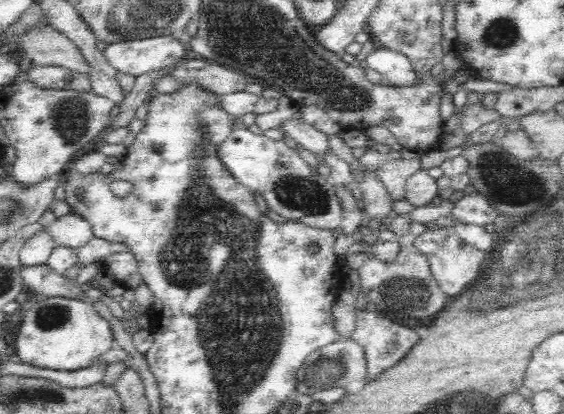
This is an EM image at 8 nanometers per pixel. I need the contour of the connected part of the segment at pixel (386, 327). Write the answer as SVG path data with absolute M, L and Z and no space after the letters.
M360 292L355 296L355 328L350 336L352 340L364 347L367 362L366 382L374 380L386 369L401 361L410 348L418 342L414 329L400 325L396 323L396 320L392 321L377 312L369 311L368 304L369 300L366 295Z

